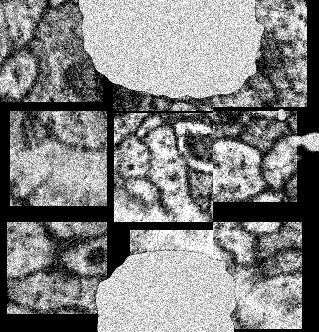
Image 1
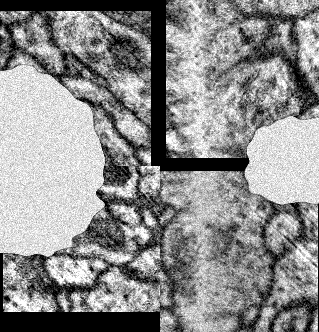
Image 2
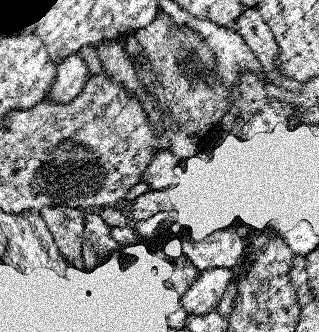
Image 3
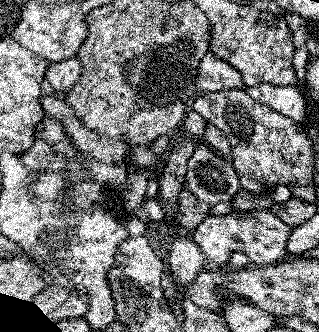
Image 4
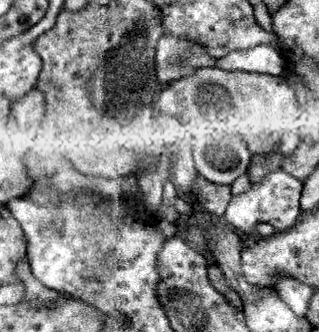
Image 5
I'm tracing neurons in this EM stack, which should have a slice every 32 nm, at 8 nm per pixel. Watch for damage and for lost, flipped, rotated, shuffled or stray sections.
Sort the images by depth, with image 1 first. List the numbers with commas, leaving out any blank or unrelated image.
1, 2, 3, 4, 5

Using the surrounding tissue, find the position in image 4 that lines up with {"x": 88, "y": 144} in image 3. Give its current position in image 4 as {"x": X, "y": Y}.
{"x": 122, "y": 85}

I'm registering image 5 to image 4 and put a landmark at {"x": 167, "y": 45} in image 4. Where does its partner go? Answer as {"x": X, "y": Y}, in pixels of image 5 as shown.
{"x": 117, "y": 47}

